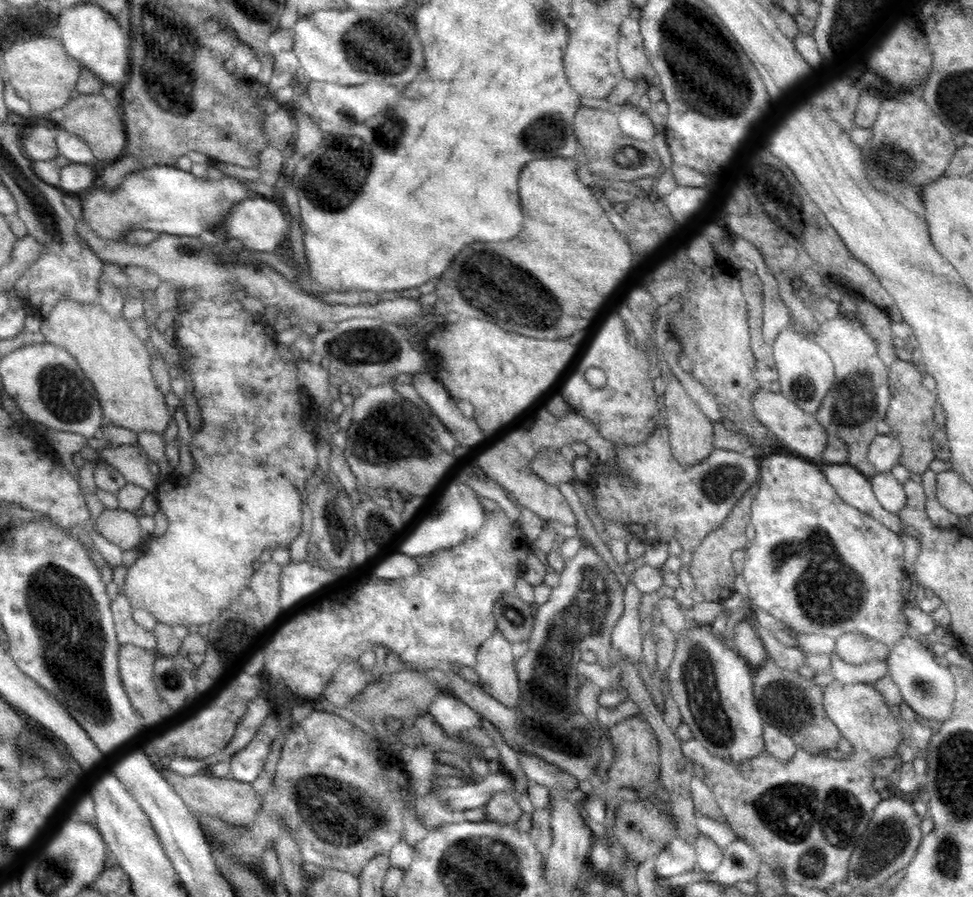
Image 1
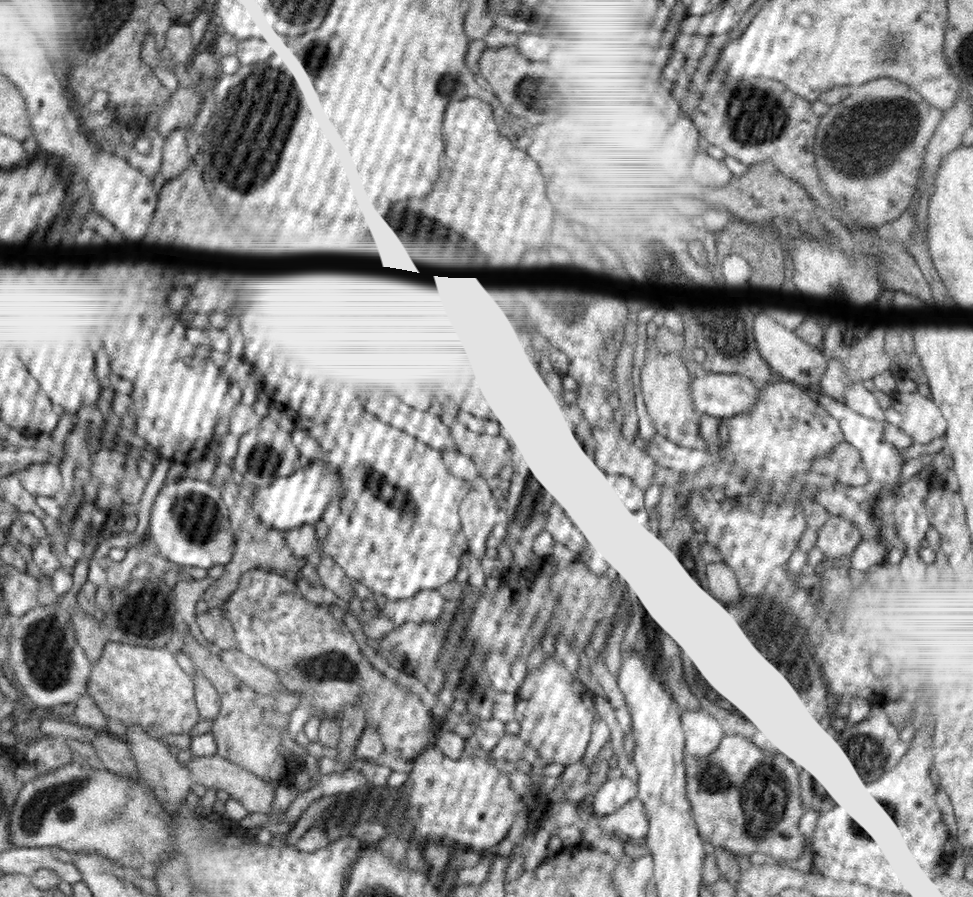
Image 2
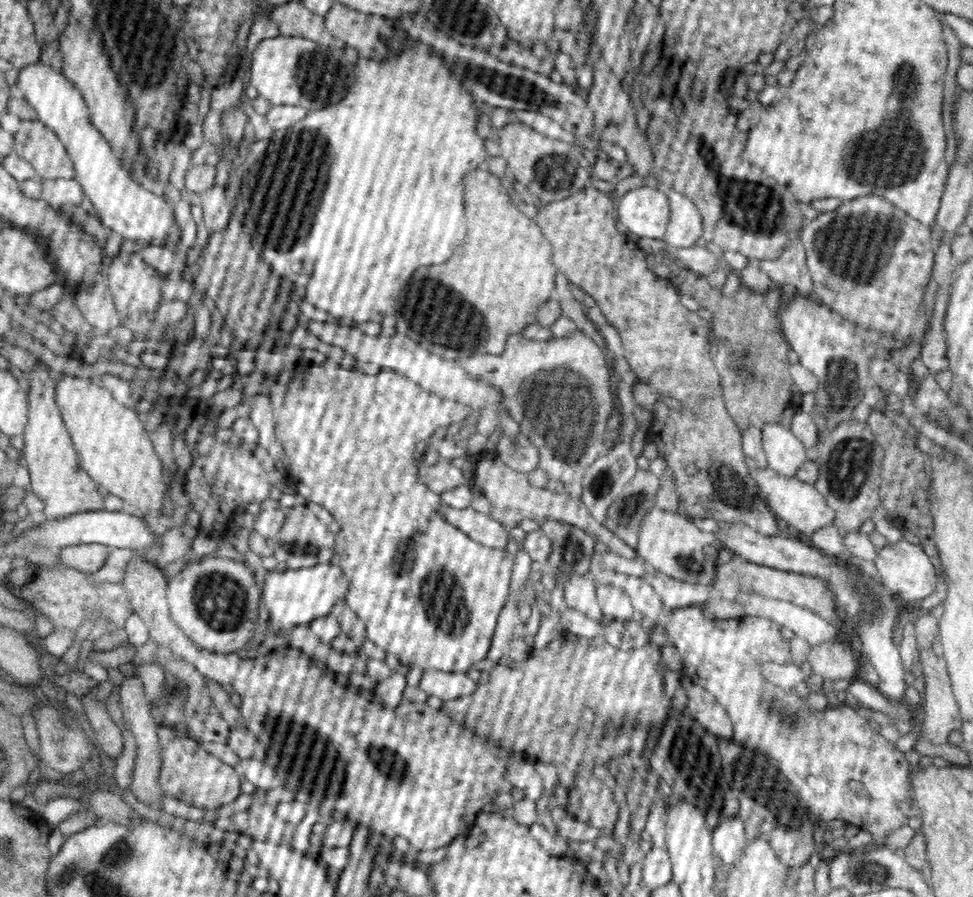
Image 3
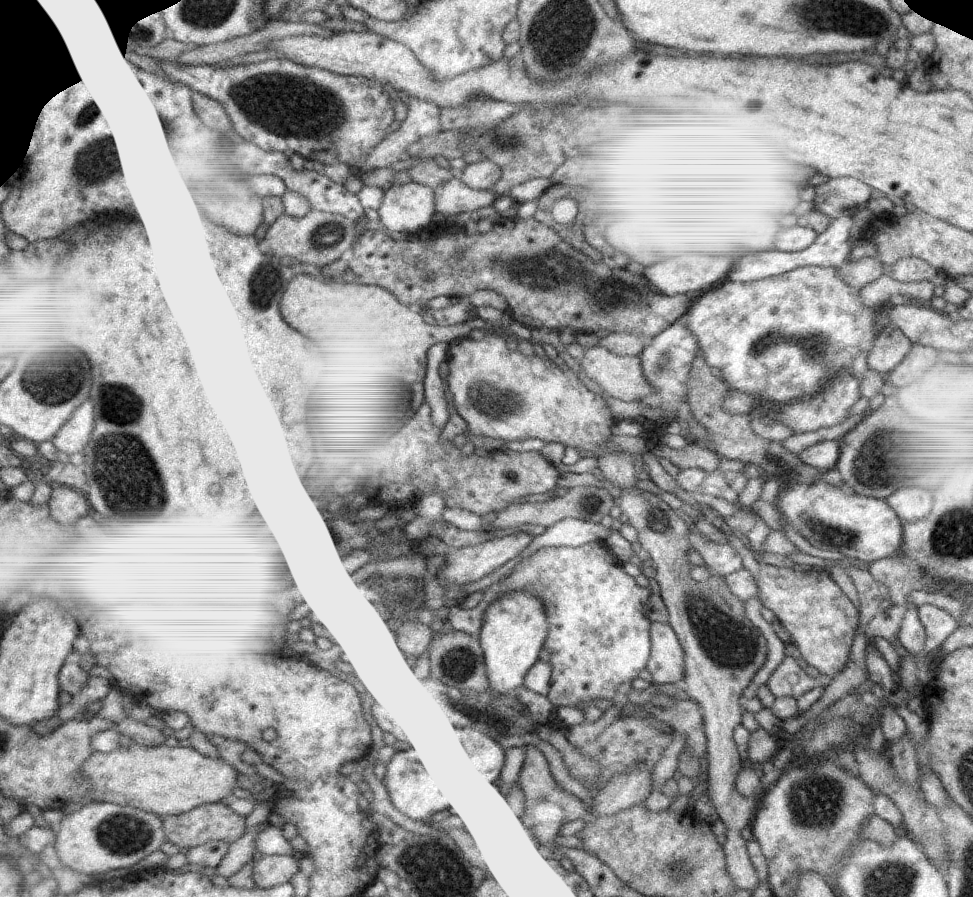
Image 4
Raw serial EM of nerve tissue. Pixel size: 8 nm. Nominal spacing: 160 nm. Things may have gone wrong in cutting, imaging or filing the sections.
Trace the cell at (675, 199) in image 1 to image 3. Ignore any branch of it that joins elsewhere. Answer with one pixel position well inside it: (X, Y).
(644, 212)

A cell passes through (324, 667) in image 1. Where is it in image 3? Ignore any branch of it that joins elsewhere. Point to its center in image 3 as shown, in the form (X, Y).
(430, 596)

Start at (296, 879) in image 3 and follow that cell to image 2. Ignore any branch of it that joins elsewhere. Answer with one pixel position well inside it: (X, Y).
(214, 772)

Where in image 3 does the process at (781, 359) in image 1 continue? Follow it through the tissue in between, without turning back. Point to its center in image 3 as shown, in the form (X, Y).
(785, 453)

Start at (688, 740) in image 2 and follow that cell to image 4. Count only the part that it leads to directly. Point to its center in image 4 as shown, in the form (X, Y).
(909, 504)

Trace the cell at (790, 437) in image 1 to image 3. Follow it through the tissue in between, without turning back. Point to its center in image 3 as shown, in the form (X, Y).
(798, 505)

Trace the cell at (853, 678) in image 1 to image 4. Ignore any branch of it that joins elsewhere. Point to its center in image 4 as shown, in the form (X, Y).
(912, 368)

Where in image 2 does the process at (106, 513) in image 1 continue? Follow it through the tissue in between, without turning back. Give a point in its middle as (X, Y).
(43, 479)

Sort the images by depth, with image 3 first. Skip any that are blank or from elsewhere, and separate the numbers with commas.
3, 2, 4, 1

